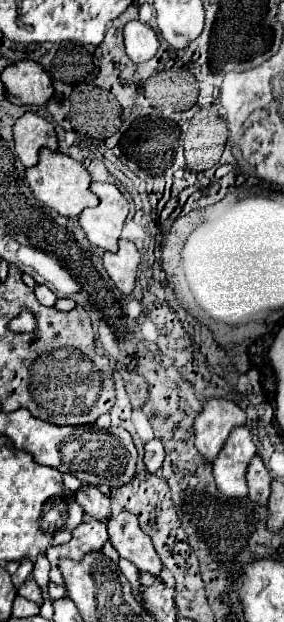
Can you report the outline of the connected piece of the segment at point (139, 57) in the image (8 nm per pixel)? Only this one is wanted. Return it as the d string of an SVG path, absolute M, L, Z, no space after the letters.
M133 20L129 24L125 24L123 28L123 36L125 36L125 50L127 56L139 64L139 62L147 62L155 56L157 48L159 48L159 38L157 34L143 22Z

